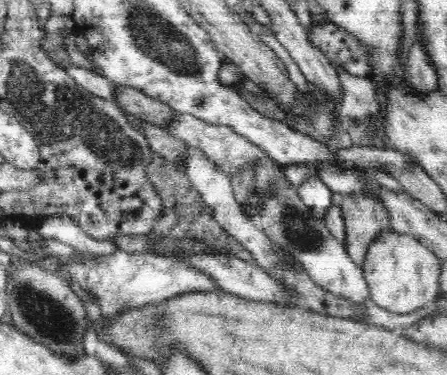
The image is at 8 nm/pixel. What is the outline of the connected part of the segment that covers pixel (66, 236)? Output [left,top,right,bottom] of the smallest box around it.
[38,214,119,256]

